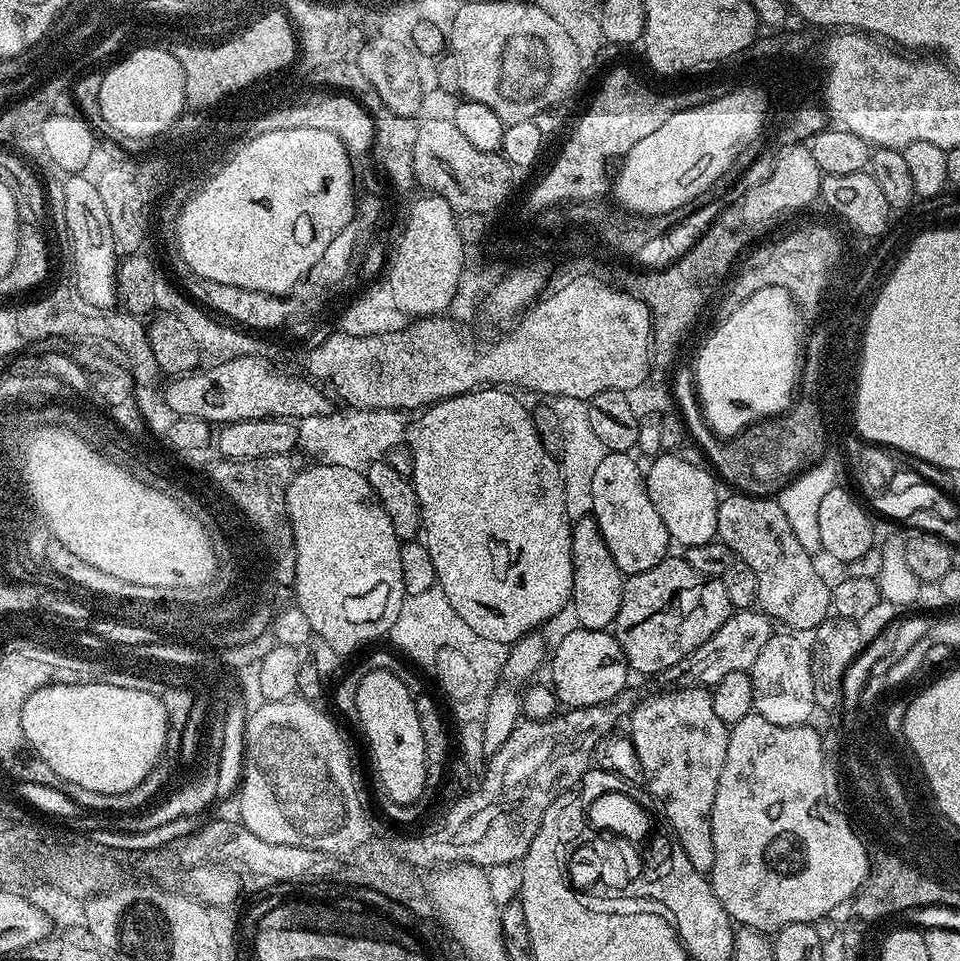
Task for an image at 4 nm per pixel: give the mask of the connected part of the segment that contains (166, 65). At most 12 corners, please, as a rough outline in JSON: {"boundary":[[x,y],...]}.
{"boundary":[[164,52],[103,73],[99,119],[132,140],[163,137],[184,75]]}

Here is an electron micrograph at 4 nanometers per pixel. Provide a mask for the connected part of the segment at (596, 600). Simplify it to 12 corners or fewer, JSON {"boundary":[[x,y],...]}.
{"boundary":[[589,514],[572,524],[581,628],[608,630],[625,575]]}

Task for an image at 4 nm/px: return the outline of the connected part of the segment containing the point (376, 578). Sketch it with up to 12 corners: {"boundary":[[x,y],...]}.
{"boundary":[[319,462],[285,496],[294,604],[352,652],[385,637],[402,542],[363,471]]}

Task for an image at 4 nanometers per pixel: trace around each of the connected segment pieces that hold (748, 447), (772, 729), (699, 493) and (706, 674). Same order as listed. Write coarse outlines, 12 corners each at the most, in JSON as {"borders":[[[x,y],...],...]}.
{"borders":[[[793,403],[721,438],[703,415],[687,435],[723,483],[775,497],[826,455],[816,408]],[[753,710],[714,794],[718,902],[775,934],[870,875],[824,740]],[[661,454],[644,481],[681,549],[717,539],[717,477]],[[736,610],[668,669],[682,688],[748,672],[774,634],[759,610]]]}

